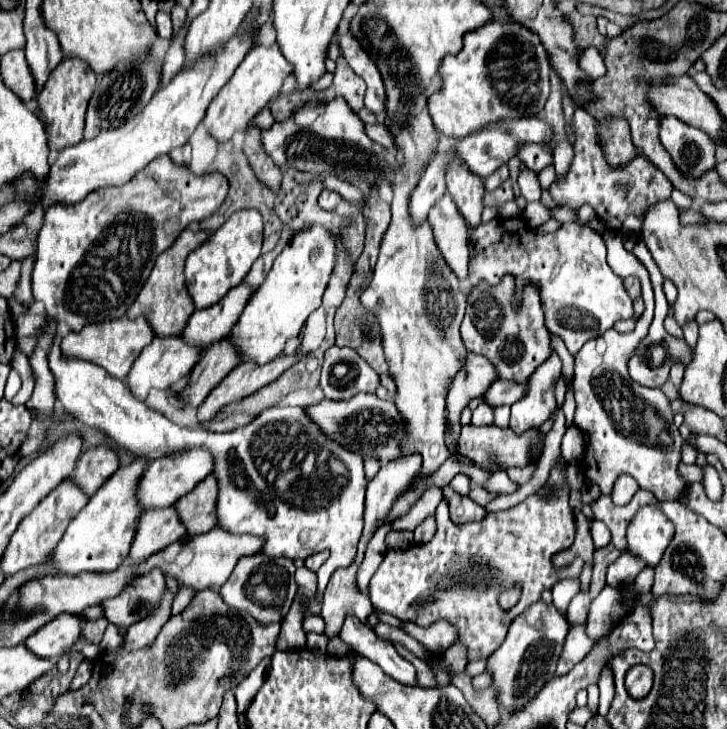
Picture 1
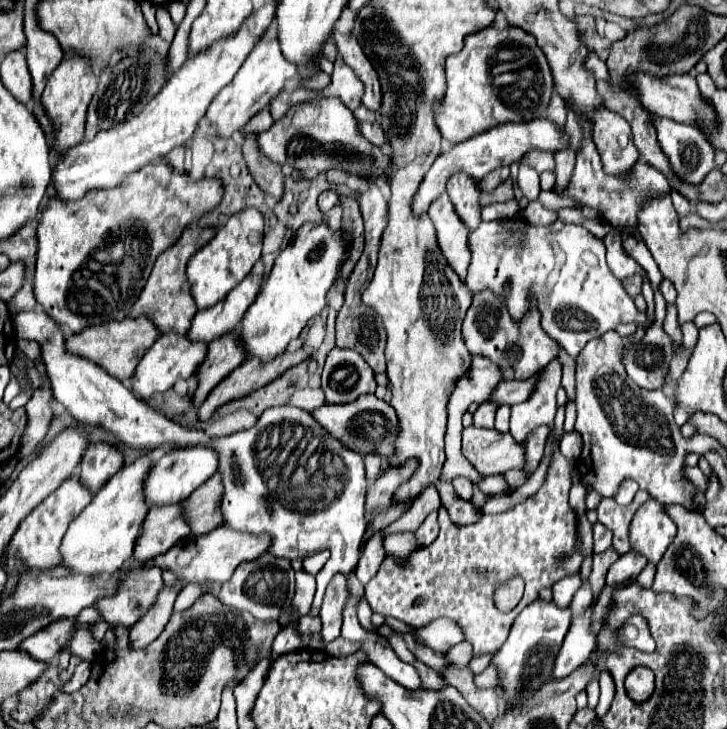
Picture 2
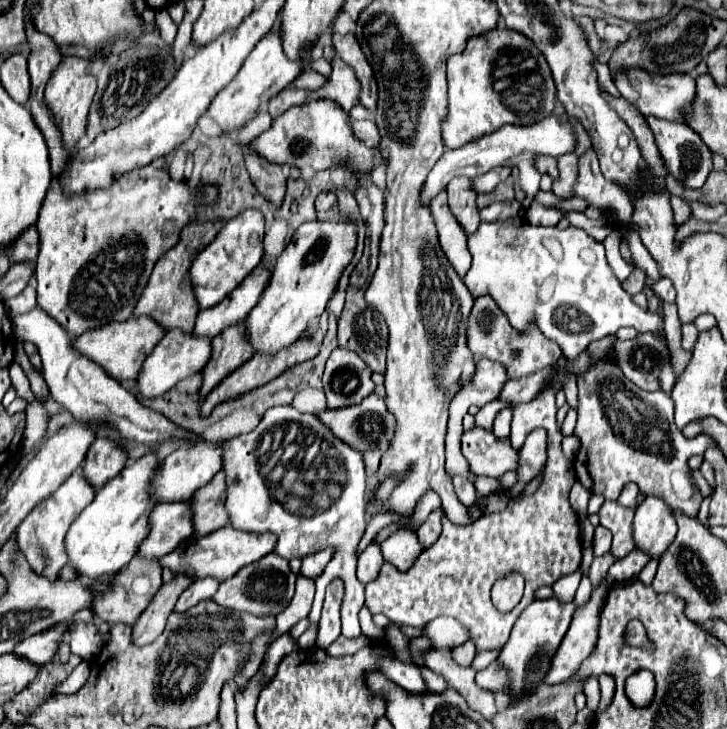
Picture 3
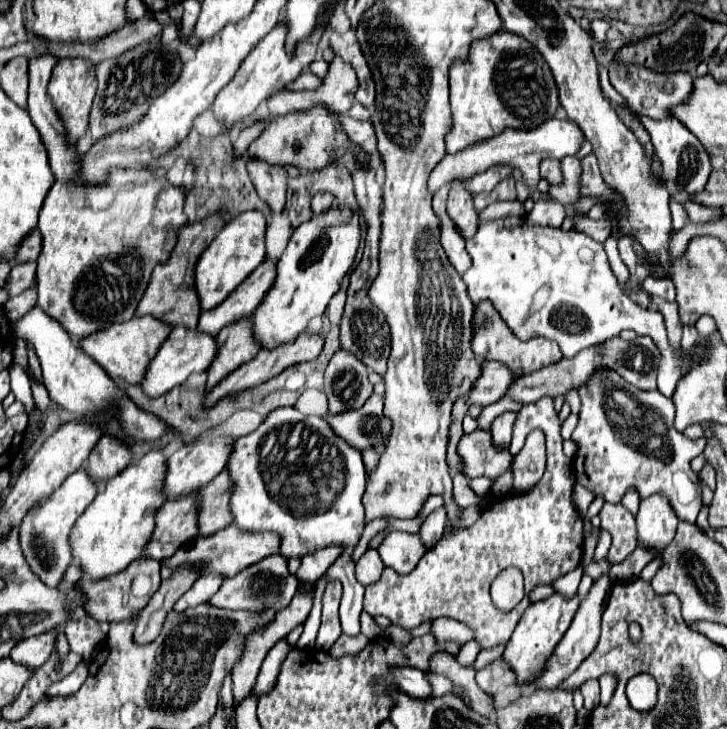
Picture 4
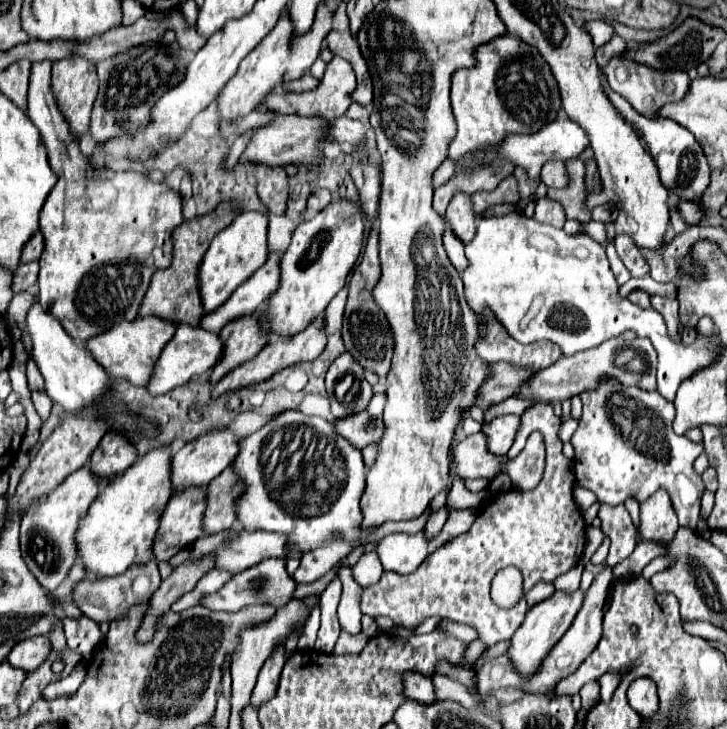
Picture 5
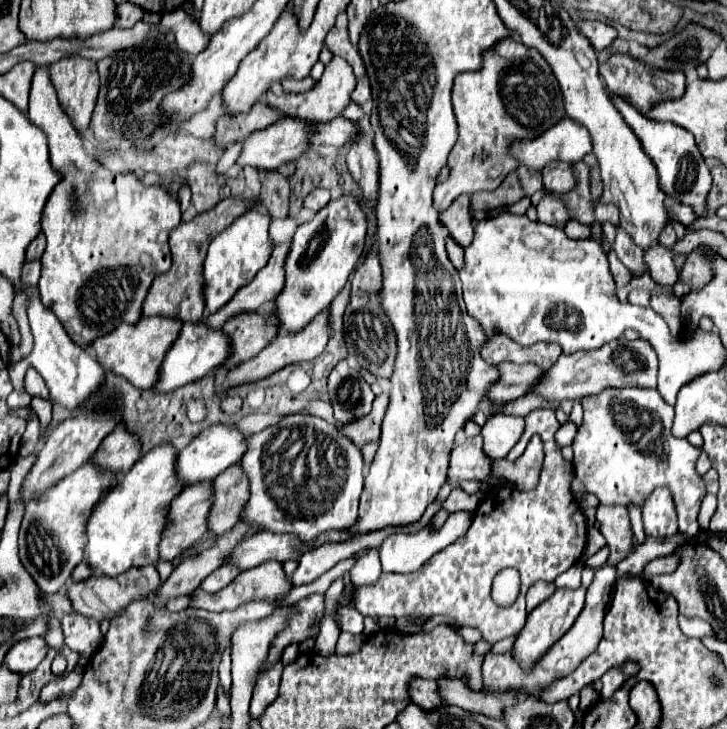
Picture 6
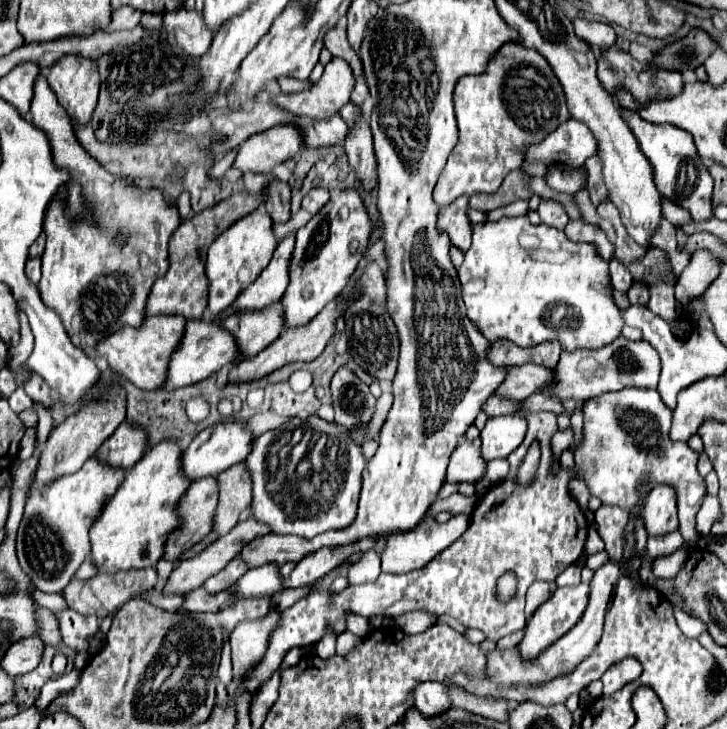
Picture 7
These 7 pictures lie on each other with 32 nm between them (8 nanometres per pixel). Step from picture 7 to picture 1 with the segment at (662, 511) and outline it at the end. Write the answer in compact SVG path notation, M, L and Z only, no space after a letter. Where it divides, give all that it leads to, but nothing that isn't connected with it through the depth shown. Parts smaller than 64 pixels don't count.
M644 506L628 524L626 540L626 550L632 556L642 558L648 568L654 568L672 540L672 522L658 508Z

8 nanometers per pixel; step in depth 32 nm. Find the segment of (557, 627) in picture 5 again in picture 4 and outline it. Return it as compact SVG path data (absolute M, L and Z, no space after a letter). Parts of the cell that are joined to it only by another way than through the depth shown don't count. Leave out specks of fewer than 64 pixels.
M552 594L550 598L540 600L540 602L532 602L526 608L526 612L522 614L520 622L516 624L512 638L508 640L506 650L502 654L502 660L512 668L512 672L516 672L518 686L526 686L528 682L534 682L544 672L548 658L552 656L556 644L562 640L564 632L568 630L578 606L580 606L580 602L576 596L566 600L558 594Z

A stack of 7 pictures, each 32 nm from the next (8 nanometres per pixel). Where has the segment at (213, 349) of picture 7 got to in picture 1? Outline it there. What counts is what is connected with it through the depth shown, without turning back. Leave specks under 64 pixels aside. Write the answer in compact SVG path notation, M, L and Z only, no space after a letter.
M178 336L154 338L148 346L142 348L138 358L134 360L134 364L126 376L126 386L136 400L146 400L146 396L152 388L166 390L180 378L186 378L186 374L192 370L192 364L196 364L196 360L200 360L200 350L184 344Z

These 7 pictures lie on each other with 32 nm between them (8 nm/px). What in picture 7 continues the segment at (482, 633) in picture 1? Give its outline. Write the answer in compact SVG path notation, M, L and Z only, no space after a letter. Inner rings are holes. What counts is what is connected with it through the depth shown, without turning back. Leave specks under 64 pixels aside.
M534 412L526 416L528 432L524 442L508 456L512 466L510 478L496 484L492 490L484 494L478 502L476 510L472 512L472 524L456 540L450 544L440 556L432 558L424 568L408 574L380 574L372 584L348 586L338 596L330 596L328 590L324 592L310 592L306 598L296 602L292 608L282 612L282 622L272 632L270 644L266 650L264 660L254 668L250 678L246 680L246 690L254 696L256 688L280 666L284 654L294 646L316 644L324 634L326 622L332 624L336 634L344 630L344 616L346 612L356 612L360 616L390 616L398 618L412 610L424 610L430 614L448 614L454 616L466 628L478 628L486 634L486 640L498 642L500 638L518 632L526 624L524 616L524 594L528 586L536 580L554 582L560 572L572 566L586 544L588 524L584 518L582 508L568 492L570 470L560 464L560 460L552 452L552 434L558 430L556 414L554 412ZM532 440L540 440L542 446L542 460L530 488L518 486L514 480L514 472L524 458ZM514 570L518 576L518 590L514 600L508 604L500 604L494 598L496 578L506 572Z

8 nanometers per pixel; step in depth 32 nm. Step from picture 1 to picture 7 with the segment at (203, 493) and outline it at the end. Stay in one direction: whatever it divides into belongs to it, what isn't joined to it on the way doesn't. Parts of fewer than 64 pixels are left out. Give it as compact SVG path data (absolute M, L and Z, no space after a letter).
M244 462L234 464L218 476L218 506L212 520L212 530L222 536L226 534L242 514L248 510L252 500L252 486Z

